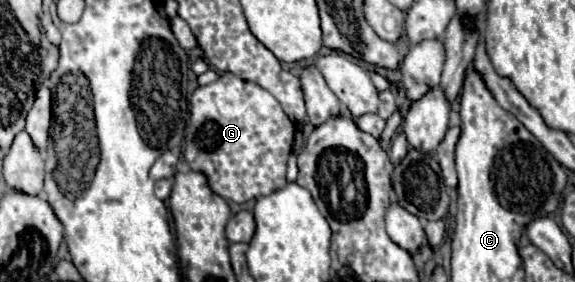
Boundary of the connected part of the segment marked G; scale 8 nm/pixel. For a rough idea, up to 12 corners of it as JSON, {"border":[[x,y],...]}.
{"border":[[229,72],[191,96],[183,158],[247,202],[287,184],[295,124]]}

